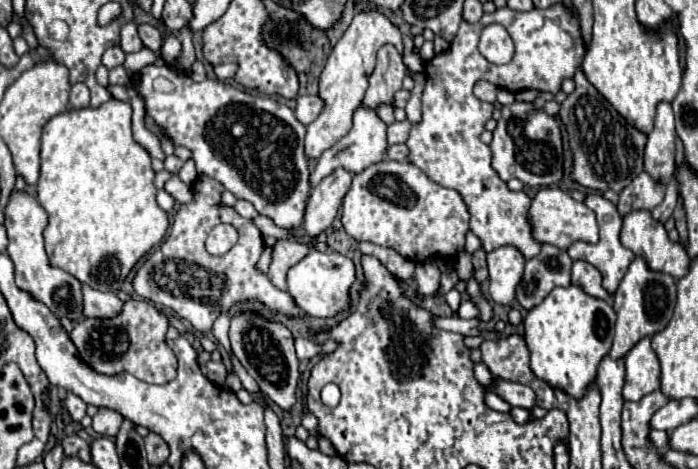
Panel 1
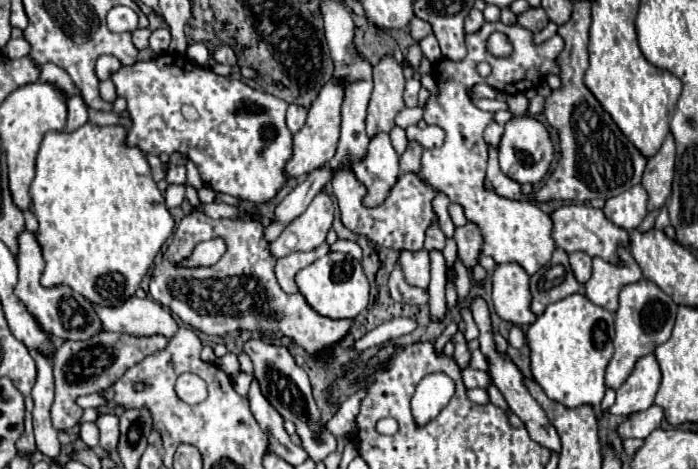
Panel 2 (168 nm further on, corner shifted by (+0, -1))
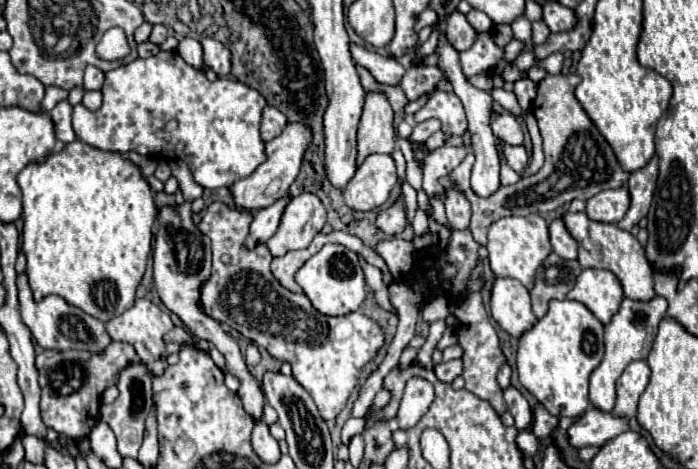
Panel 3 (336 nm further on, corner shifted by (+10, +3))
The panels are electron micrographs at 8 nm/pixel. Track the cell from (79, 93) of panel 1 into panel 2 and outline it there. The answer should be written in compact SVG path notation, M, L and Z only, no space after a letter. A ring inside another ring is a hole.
M72 97L72 99L68 99L66 105L68 105L68 125L66 125L66 131L72 133L78 127L82 127L84 123L88 123L88 111L86 111L86 105L84 105L82 97Z

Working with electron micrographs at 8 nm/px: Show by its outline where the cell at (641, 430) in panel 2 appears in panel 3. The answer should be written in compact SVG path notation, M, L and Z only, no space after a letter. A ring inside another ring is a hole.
M588 407L588 413L584 413L584 417L568 429L568 437L574 447L602 447L604 443L608 443L608 439L614 439L628 429L628 417L616 417L596 407Z

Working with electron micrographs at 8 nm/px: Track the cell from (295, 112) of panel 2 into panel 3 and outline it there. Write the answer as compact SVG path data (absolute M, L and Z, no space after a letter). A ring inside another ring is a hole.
M266 107L262 111L262 139L264 141L270 141L274 137L278 137L282 133L282 129L288 125L288 119L284 119L284 113L282 111L276 111L276 107Z

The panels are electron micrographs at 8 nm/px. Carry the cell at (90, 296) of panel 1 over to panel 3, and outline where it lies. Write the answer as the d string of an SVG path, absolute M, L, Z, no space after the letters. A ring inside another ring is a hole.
M136 299L132 307L128 307L128 311L124 311L122 315L118 315L116 319L110 319L106 323L106 331L108 335L114 339L114 341L128 341L134 345L136 353L140 355L140 359L148 365L148 369L154 373L154 375L162 375L164 369L166 369L166 359L162 359L164 355L164 347L166 343L162 341L164 333L170 331L174 325L172 325L172 319L168 313L164 313L162 309L158 309L154 303L150 303L148 299Z

